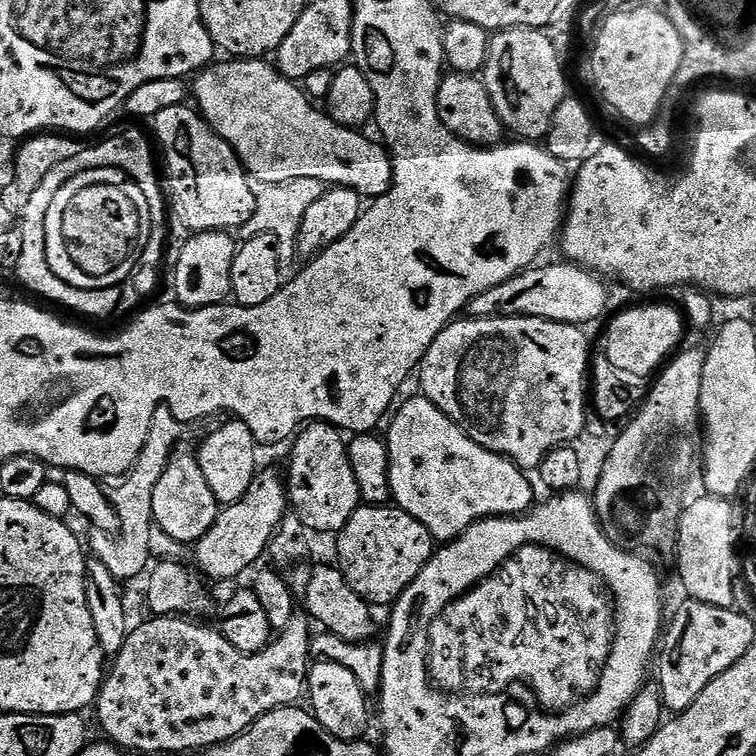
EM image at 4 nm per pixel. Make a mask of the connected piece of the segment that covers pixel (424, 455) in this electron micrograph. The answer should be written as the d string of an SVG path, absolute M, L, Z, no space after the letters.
M417 394L413 400L395 409L388 428L386 443L390 462L390 484L395 507L413 516L432 536L433 541L445 539L452 520L461 520L461 525L475 526L479 520L491 520L493 516L519 516L533 507L532 484L527 480L525 469L513 460L486 450L464 433L442 409L436 408L427 396Z

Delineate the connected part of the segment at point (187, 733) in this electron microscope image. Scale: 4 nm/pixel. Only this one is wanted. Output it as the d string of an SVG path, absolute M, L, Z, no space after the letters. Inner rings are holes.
M158 616L148 618L145 624L140 624L129 631L126 642L122 646L122 650L114 657L113 666L105 675L104 683L100 685L100 695L96 698L94 705L94 713L100 719L100 728L105 732L107 739L111 743L119 746L121 749L133 748L136 752L196 752L215 748L217 744L226 744L236 737L245 735L249 731L248 728L255 720L260 720L263 716L271 717L277 708L291 708L297 703L299 696L305 695L308 687L308 669L310 667L310 656L306 651L306 644L300 641L300 624L299 619L293 618L288 623L288 627L283 629L273 639L268 647L260 652L243 652L238 650L238 646L234 646L223 634L223 631L207 628L204 624L196 624L195 619L185 618L183 616Z

